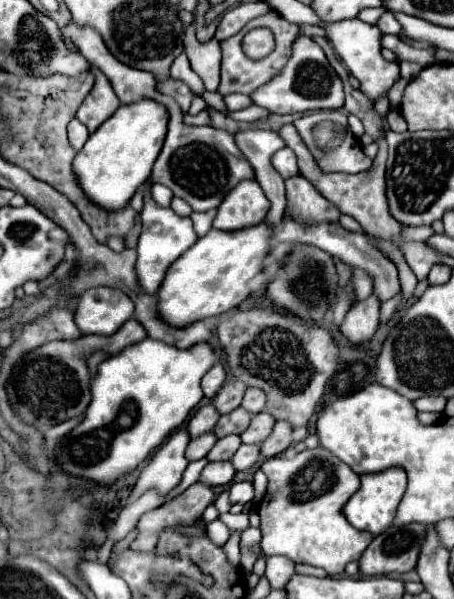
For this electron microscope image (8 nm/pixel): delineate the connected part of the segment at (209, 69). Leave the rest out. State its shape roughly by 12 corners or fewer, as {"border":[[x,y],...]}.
{"border":[[190,25],[184,37],[190,65],[206,91],[220,85],[220,42],[200,43]]}

